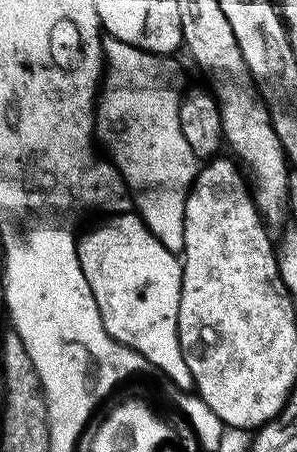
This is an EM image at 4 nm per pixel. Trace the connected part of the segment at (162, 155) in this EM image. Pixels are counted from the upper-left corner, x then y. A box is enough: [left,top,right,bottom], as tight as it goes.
[94,35,197,255]

